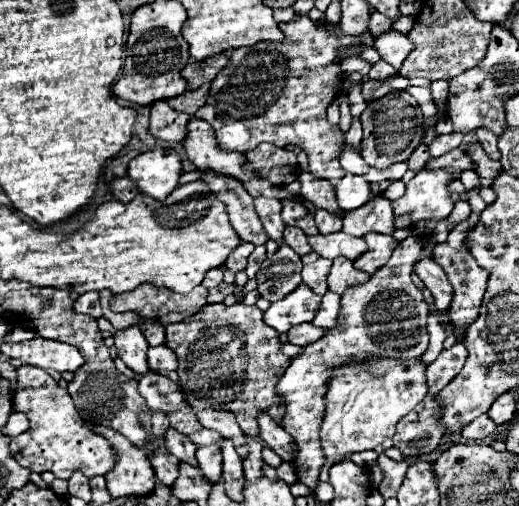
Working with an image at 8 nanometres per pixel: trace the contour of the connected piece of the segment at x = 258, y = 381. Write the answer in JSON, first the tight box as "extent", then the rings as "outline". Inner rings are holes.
{"extent":[165,302,291,437],"outline":[[[243,302],[231,306],[207,303],[197,315],[187,317],[181,323],[167,325],[165,345],[175,351],[179,359],[179,385],[183,393],[189,395],[187,401],[193,409],[233,411],[243,433],[251,437],[259,435],[257,413],[267,413],[281,425],[285,417],[285,399],[275,391],[275,385],[291,365],[291,359],[283,355],[279,333],[265,325],[263,312],[256,305],[248,306]],[[243,345],[245,359],[239,359],[241,355],[237,353],[241,353],[239,349]],[[237,381],[241,381],[241,397],[233,401],[233,385],[237,385]]]}

